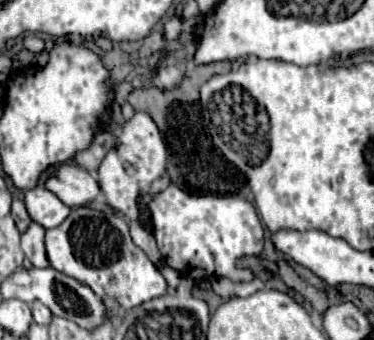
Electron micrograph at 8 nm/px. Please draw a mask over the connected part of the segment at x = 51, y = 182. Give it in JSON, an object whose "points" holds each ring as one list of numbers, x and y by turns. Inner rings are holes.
{"points":[[77,163,61,165,57,173,47,179,45,187,69,207,83,207,101,195,97,179]]}

